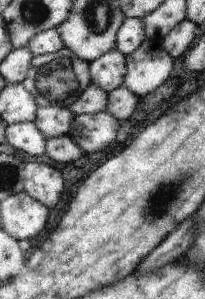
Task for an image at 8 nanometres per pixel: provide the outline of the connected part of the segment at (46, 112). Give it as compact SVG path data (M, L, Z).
M59 104L47 107L39 107L37 123L41 131L48 138L70 135L76 118L75 112L68 108L62 108Z

